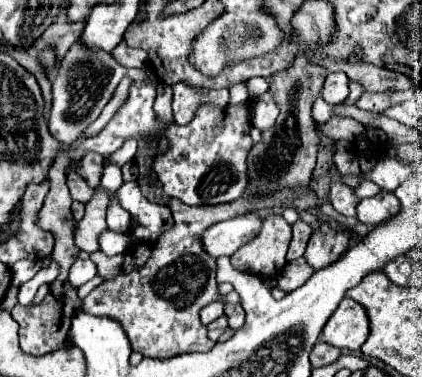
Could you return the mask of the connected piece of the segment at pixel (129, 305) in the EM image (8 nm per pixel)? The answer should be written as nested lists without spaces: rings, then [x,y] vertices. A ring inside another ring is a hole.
[[[291,186],[275,194],[247,198],[243,196],[237,202],[227,202],[219,206],[187,206],[177,198],[171,198],[167,206],[173,212],[175,226],[173,230],[157,238],[157,246],[147,266],[131,274],[119,274],[113,280],[107,280],[93,288],[89,296],[83,300],[83,310],[87,314],[105,316],[119,322],[131,342],[131,348],[135,352],[141,352],[145,358],[167,360],[187,352],[211,350],[215,342],[207,338],[207,330],[199,322],[199,310],[219,298],[227,302],[241,302],[241,298],[235,292],[227,296],[219,294],[215,282],[217,266],[199,242],[203,230],[221,220],[229,220],[251,210],[289,206],[295,198],[303,198],[311,192],[311,186]]]

